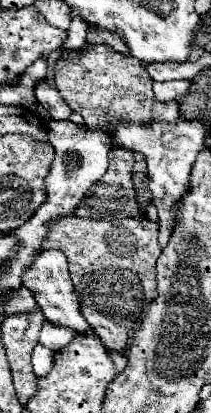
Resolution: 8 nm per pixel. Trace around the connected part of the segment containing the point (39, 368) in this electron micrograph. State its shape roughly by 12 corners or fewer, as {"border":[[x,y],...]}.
{"border":[[38,344],[33,370],[45,376],[53,368],[53,352]]}

